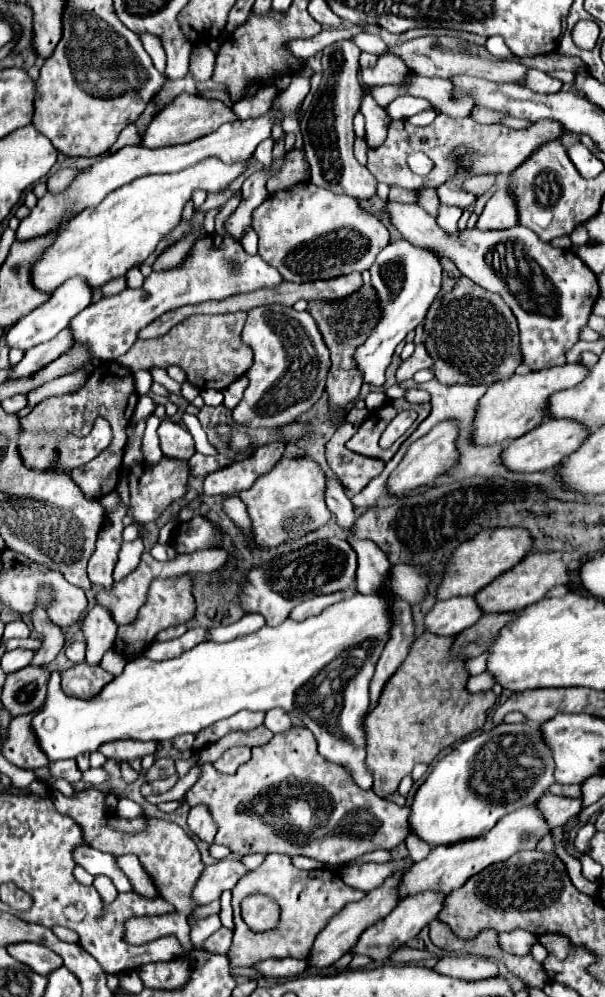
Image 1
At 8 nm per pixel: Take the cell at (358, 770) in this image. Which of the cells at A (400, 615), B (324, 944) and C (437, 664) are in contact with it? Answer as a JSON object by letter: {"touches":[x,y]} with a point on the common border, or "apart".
{"A":{"touches":[384,648]},"B":"apart","C":{"touches":[365,752]}}

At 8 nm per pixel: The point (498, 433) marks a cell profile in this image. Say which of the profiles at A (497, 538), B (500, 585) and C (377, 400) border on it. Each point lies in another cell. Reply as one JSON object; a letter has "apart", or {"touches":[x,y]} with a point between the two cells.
{"A":"apart","B":"apart","C":"apart"}

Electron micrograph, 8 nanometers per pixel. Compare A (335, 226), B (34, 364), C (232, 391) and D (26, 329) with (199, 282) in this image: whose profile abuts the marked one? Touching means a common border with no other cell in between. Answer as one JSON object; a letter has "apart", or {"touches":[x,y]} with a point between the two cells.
{"A":{"touches":[271,265]},"B":{"touches":[72,334]},"C":"apart","D":{"touches":[79,313]}}

